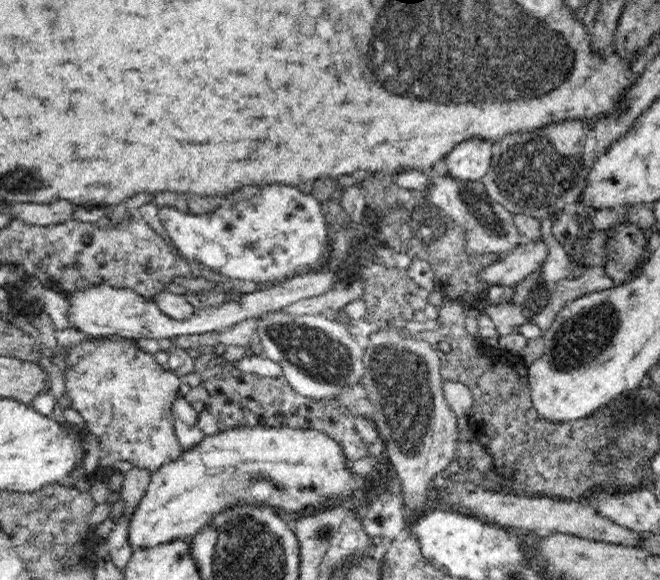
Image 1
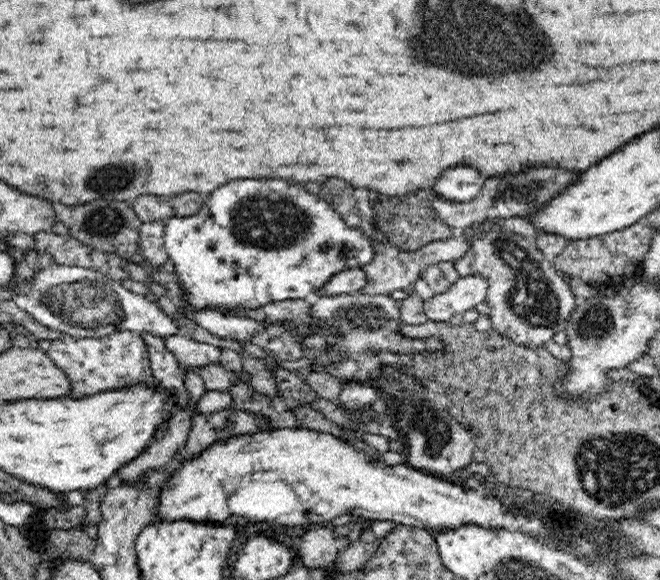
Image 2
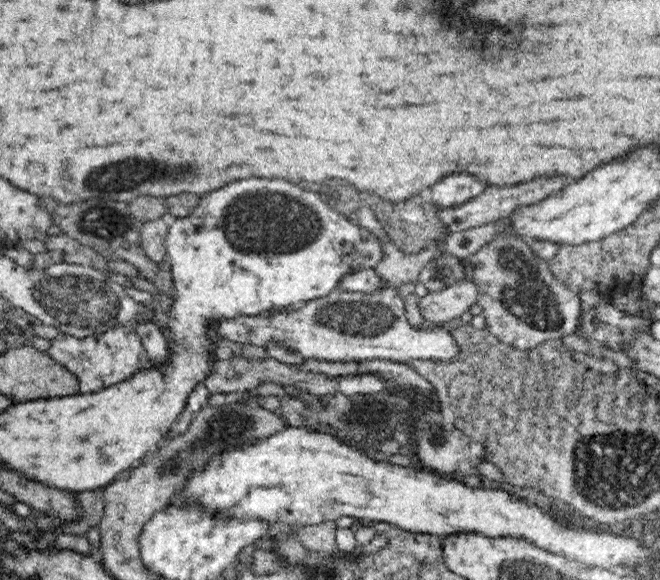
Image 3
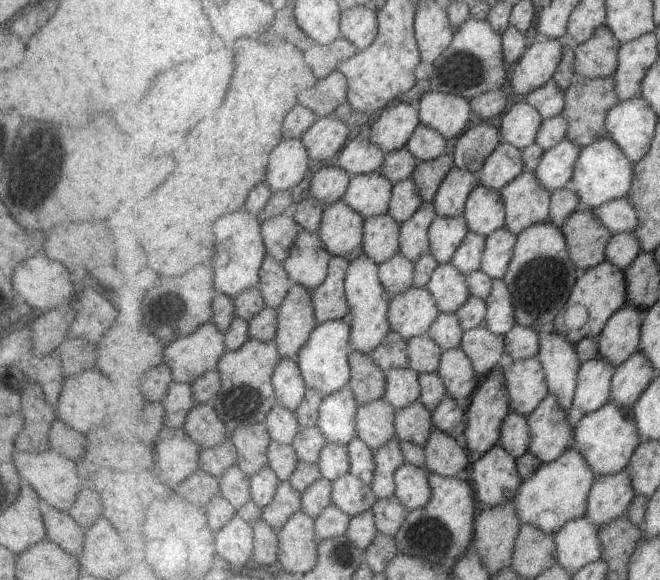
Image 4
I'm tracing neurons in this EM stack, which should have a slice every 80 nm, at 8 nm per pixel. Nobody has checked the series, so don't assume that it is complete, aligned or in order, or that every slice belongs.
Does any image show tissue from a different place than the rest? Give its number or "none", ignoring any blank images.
4

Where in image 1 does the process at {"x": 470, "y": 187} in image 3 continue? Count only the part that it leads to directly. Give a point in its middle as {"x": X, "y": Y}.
{"x": 472, "y": 162}

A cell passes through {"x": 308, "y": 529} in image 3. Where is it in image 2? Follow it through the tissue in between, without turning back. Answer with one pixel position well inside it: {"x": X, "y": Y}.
{"x": 318, "y": 549}

